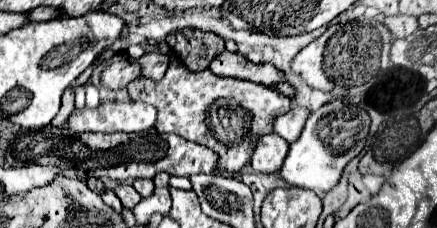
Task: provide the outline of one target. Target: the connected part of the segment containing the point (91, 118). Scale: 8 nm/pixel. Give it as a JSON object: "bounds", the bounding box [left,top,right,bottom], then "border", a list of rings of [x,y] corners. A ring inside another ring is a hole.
{"bounds":[66,103,156,133],"border":[[[100,103],[100,107],[84,107],[80,113],[72,113],[66,127],[72,133],[134,133],[150,129],[156,121],[156,109],[148,103]]]}

